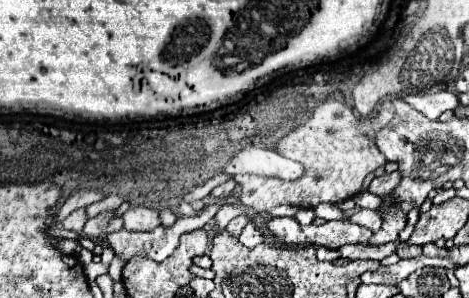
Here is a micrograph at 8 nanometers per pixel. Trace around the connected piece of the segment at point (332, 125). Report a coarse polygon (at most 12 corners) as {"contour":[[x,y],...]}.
{"contour":[[337,99],[275,143],[305,167],[297,181],[237,175],[239,201],[341,203],[388,161],[373,137],[391,99],[359,117]]}

